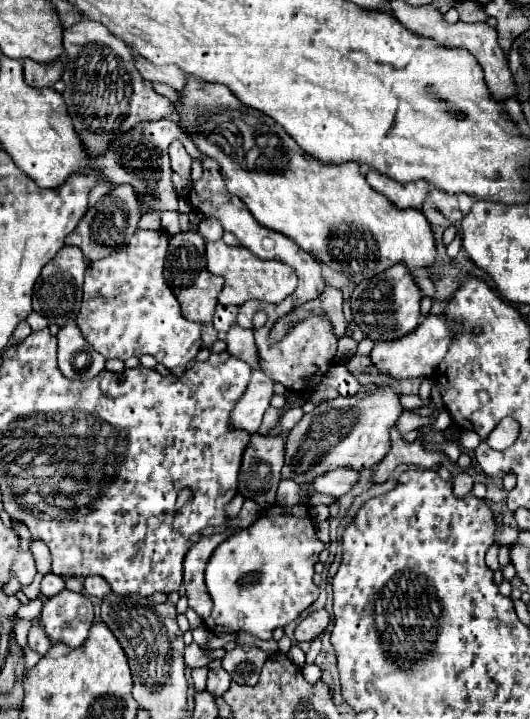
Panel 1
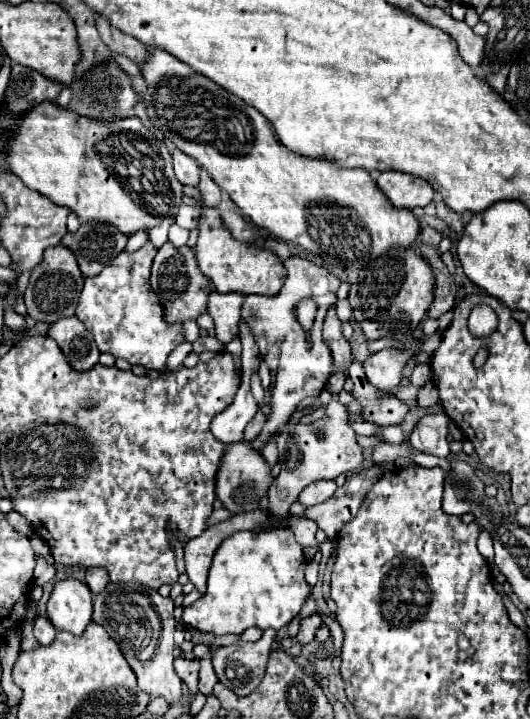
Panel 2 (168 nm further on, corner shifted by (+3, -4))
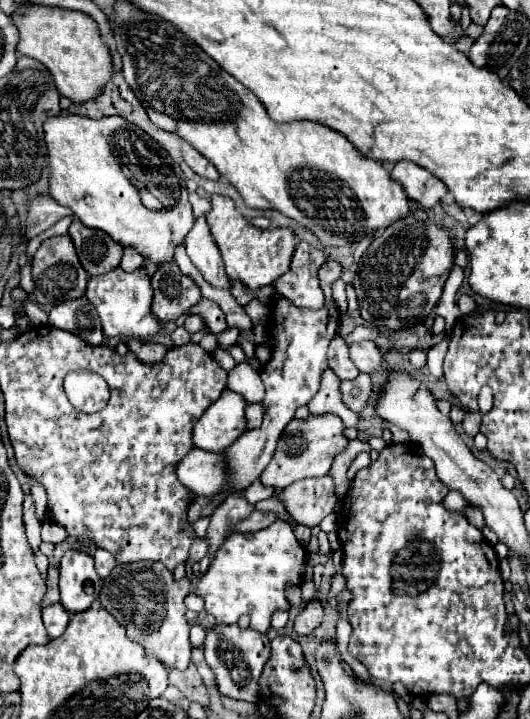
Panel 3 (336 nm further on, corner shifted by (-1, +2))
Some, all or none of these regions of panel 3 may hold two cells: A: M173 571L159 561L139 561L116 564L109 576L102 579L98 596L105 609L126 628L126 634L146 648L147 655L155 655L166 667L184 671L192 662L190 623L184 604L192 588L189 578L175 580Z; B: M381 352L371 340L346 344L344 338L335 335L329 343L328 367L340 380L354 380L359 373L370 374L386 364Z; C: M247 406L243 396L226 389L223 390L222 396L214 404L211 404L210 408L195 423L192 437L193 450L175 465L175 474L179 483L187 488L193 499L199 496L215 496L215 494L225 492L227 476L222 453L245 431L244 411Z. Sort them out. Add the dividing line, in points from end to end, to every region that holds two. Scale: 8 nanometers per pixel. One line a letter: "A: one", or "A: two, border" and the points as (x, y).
A: one
B: two, border (349, 345), (347, 351), (350, 359), (360, 372)
C: two, border (194, 447), (208, 451), (221, 453)

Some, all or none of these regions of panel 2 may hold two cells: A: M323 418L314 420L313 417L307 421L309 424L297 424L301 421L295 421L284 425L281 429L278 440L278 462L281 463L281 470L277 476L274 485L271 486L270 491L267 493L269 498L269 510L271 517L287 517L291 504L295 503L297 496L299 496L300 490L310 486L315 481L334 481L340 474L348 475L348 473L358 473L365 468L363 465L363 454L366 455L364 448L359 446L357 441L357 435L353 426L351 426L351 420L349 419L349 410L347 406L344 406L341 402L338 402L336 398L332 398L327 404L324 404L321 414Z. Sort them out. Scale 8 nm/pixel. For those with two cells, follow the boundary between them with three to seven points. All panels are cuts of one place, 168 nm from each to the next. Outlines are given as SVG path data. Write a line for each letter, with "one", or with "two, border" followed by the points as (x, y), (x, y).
A: one

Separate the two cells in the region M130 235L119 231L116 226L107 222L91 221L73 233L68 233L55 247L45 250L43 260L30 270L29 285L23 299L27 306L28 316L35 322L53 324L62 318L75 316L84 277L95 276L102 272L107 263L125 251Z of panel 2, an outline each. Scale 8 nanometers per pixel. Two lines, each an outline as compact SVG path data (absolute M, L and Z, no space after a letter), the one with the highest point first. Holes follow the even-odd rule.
M91 221L61 239L62 246L70 249L79 263L84 277L102 272L107 263L125 251L130 235L107 222Z
M59 243L45 250L43 260L35 266L34 270L30 270L30 274L29 285L23 296L30 318L33 318L35 322L46 322L50 325L62 318L75 316L83 290L84 276L79 269L75 254L70 249Z

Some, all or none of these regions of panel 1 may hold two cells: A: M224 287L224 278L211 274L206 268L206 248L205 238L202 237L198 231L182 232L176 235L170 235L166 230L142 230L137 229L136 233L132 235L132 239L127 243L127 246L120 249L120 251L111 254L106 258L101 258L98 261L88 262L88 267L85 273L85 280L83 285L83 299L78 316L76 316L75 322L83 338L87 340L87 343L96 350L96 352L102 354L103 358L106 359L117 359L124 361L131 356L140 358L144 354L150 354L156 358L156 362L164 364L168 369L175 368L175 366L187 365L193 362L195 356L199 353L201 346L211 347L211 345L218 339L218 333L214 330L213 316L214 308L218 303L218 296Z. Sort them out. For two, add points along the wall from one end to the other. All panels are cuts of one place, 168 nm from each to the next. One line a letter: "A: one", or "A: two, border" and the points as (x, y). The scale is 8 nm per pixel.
A: two, border (172, 235), (165, 252), (162, 274), (177, 299), (181, 313), (201, 324), (202, 344)

